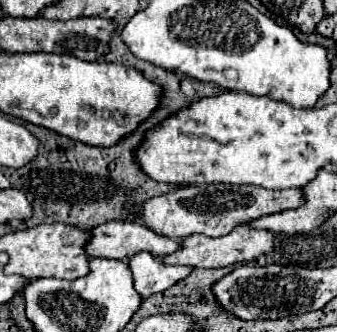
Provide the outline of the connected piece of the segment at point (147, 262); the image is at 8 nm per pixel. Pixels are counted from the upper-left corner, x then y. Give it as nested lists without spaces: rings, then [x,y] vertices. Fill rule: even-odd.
[[[139,252],[135,258],[129,258],[129,266],[135,278],[135,290],[139,290],[143,298],[171,288],[193,272],[189,266],[169,266],[149,252]]]

